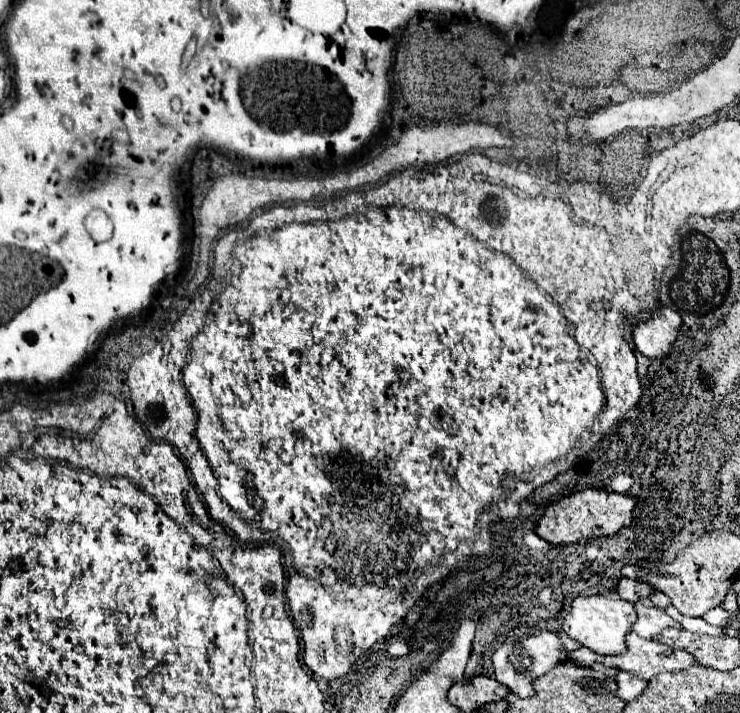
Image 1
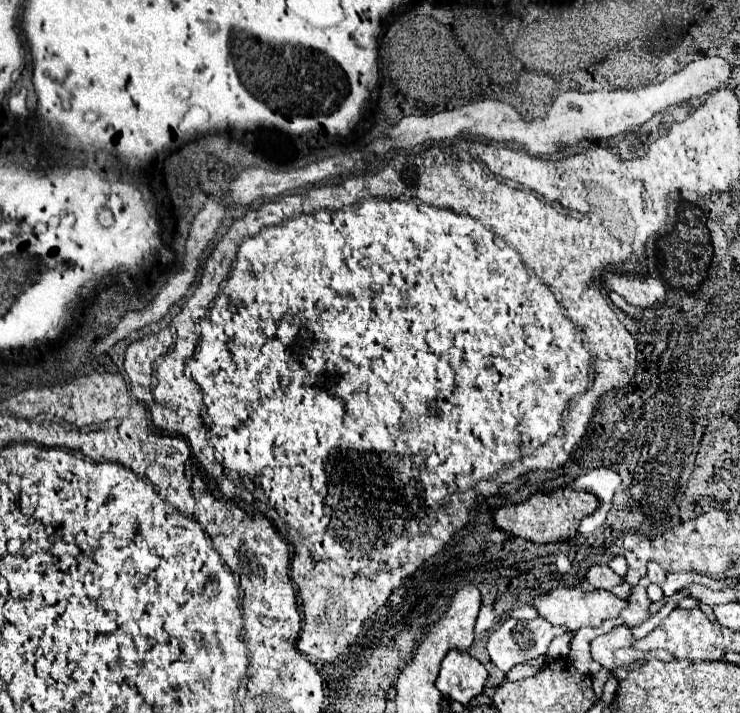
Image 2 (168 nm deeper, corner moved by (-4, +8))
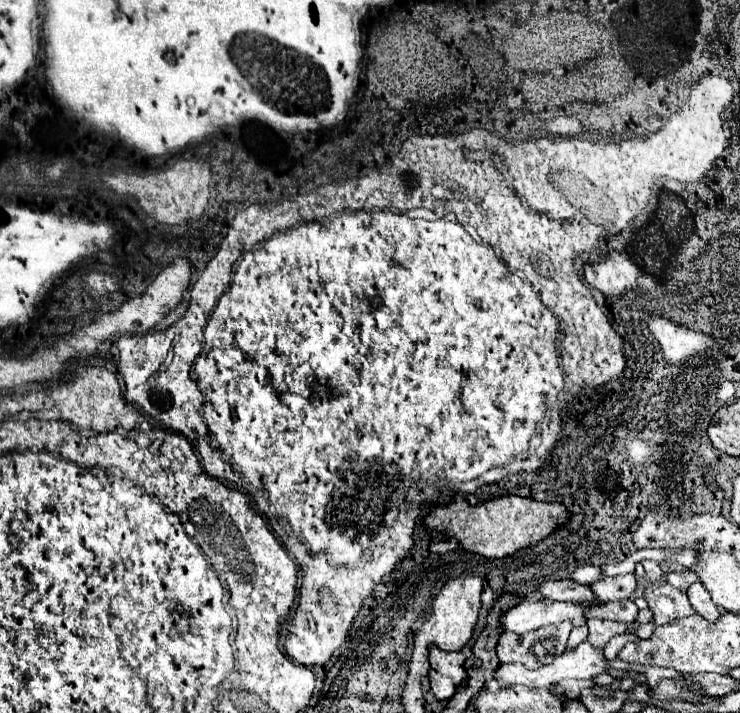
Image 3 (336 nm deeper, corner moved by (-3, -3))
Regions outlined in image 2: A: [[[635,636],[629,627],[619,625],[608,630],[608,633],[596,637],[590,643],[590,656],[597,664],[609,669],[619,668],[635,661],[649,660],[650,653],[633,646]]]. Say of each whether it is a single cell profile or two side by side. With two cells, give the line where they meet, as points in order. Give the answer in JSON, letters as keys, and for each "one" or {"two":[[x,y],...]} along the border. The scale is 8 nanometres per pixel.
{"A":"one"}

